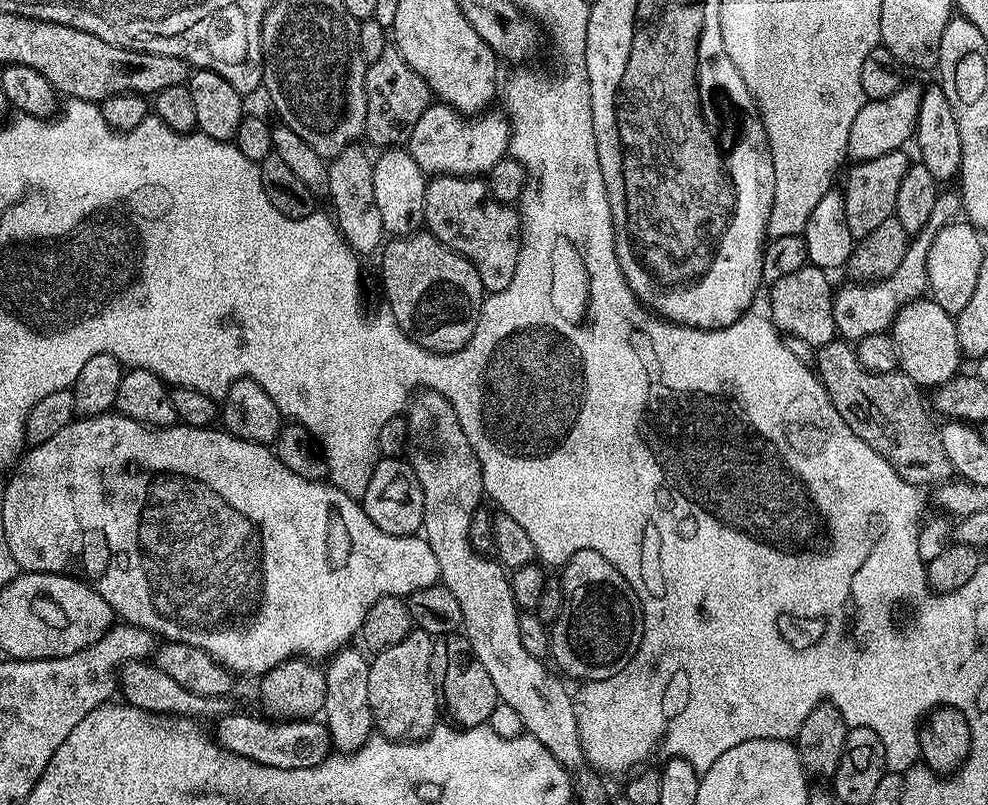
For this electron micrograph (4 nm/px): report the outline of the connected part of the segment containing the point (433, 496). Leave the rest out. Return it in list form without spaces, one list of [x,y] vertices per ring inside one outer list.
[[[431,390],[421,391],[409,403],[406,419],[406,459],[424,495],[422,535],[430,550],[434,550],[434,558],[438,558],[440,583],[454,594],[458,606],[462,606],[463,635],[467,636],[474,654],[478,654],[478,662],[482,662],[486,674],[490,674],[497,697],[522,718],[525,733],[542,742],[562,767],[579,769],[585,760],[573,693],[564,689],[565,681],[555,671],[544,669],[544,660],[526,654],[522,634],[518,634],[520,612],[504,565],[470,546],[470,522],[482,507],[485,494],[482,466],[475,450],[468,445],[462,422],[458,422],[458,414],[450,402]]]

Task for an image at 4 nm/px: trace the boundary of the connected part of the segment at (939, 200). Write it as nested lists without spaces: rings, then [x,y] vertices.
[[[941,191],[934,202],[934,214],[930,214],[930,222],[920,232],[915,233],[914,239],[909,243],[906,254],[894,270],[894,274],[887,280],[874,280],[871,282],[848,282],[845,288],[837,287],[832,297],[834,322],[836,331],[843,339],[849,342],[868,340],[879,332],[888,332],[896,321],[905,305],[921,299],[929,291],[927,280],[927,252],[930,250],[933,236],[947,224],[951,224],[961,215],[961,193]]]

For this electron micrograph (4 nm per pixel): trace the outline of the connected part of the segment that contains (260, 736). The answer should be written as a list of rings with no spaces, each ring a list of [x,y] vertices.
[[[229,711],[215,721],[214,739],[226,750],[262,766],[274,766],[278,770],[302,770],[318,766],[327,756],[333,755],[331,734],[324,722],[316,718],[277,722],[275,719],[263,720],[260,716],[247,716],[244,712]]]

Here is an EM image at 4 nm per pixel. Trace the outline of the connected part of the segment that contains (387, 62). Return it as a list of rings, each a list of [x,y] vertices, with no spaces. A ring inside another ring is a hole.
[[[395,46],[382,50],[378,62],[368,65],[366,70],[366,126],[364,136],[372,144],[377,144],[377,149],[383,150],[393,146],[403,145],[410,138],[410,130],[414,130],[418,118],[422,118],[422,110],[433,103],[434,97],[426,82],[402,58],[400,51]]]

